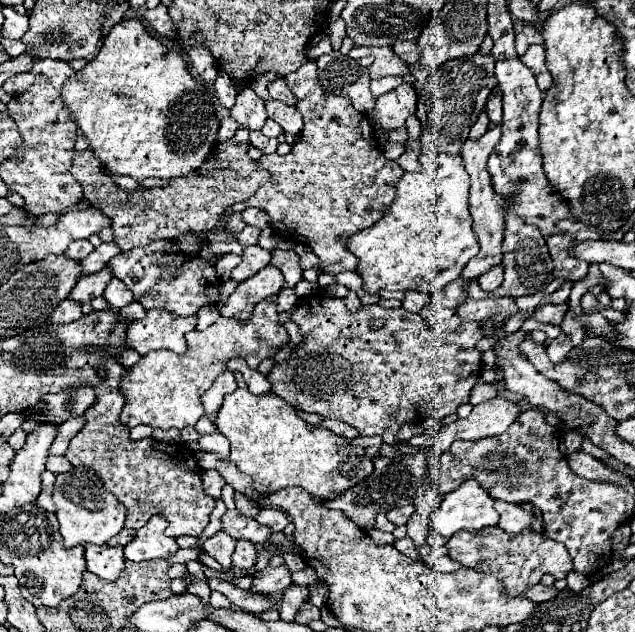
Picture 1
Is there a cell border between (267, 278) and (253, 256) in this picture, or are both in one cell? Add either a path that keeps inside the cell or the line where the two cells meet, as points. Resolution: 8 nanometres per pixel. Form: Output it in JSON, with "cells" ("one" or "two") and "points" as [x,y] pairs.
{"cells":"two","points":[[238,283],[253,277],[258,271],[261,271],[270,264]]}

